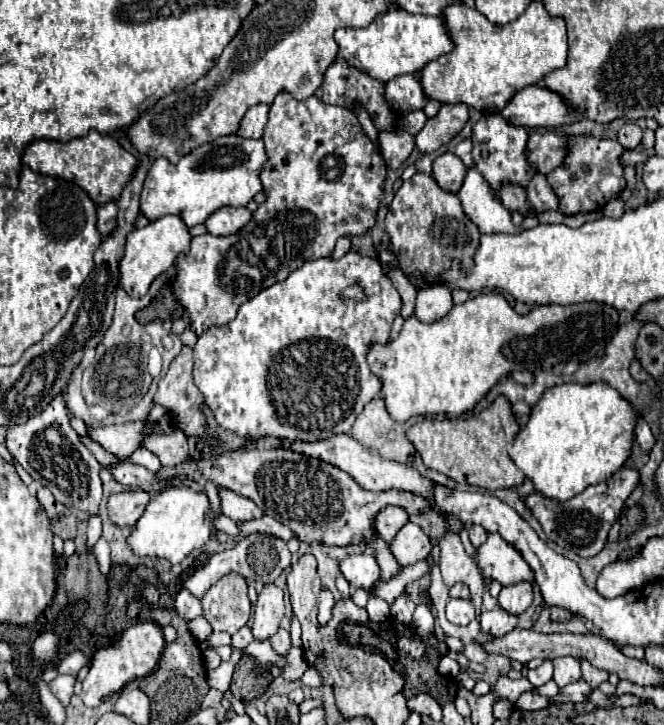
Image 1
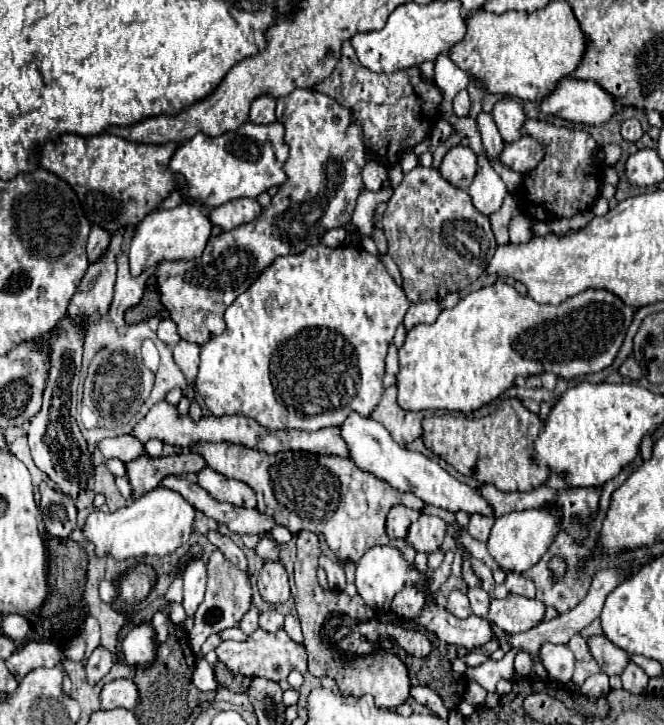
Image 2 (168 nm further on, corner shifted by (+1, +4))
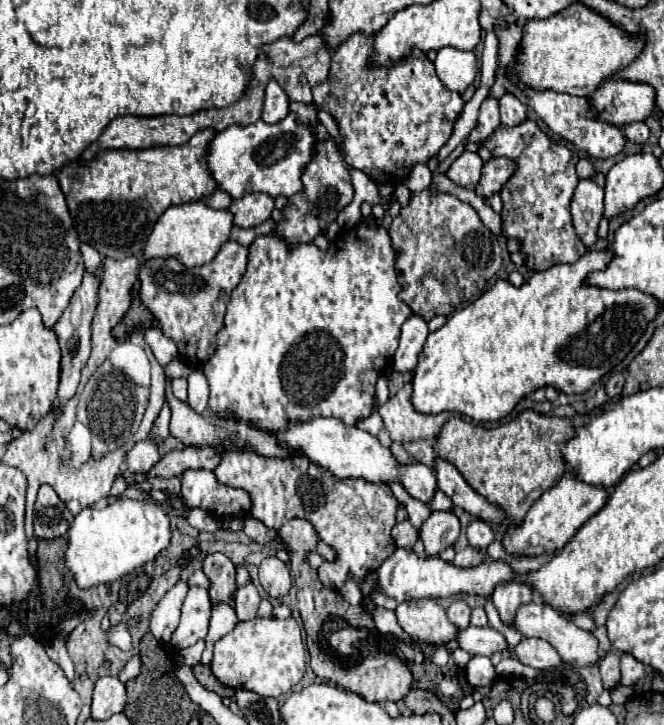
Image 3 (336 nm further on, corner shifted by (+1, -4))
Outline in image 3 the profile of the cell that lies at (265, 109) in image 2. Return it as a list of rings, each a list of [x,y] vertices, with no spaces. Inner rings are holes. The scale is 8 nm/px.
[[[269,81],[267,87],[265,87],[265,101],[263,101],[261,121],[279,123],[289,113],[287,107],[289,107],[289,99],[287,99],[285,91],[277,85],[277,81]]]

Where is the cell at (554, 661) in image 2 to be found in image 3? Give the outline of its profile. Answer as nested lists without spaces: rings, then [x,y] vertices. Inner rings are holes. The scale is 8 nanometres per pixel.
[[[521,639],[521,643],[515,647],[517,659],[529,667],[537,669],[551,669],[551,667],[563,667],[563,659],[559,653],[541,639]]]

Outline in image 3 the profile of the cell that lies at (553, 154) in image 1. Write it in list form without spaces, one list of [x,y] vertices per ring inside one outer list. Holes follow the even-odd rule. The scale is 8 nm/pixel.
[[[491,157],[485,167],[483,167],[483,175],[477,183],[477,195],[481,197],[489,197],[493,193],[499,193],[501,187],[515,175],[517,171],[517,163],[509,157]]]

